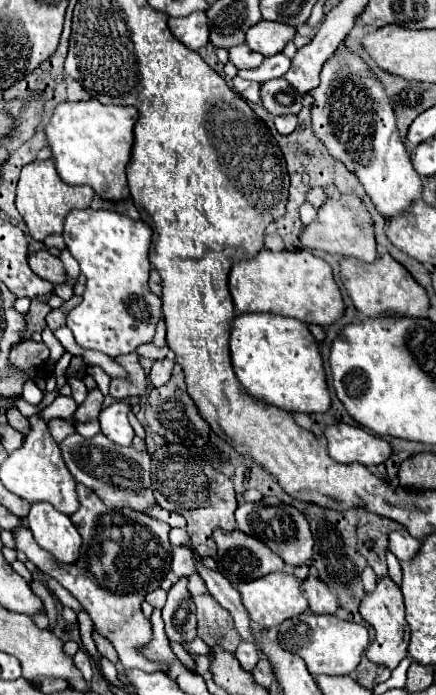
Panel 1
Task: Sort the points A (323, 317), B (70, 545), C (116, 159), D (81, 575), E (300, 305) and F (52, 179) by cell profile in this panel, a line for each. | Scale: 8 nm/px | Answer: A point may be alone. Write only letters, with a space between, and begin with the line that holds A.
A E
B
C
D
F

